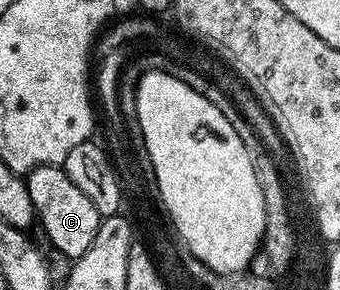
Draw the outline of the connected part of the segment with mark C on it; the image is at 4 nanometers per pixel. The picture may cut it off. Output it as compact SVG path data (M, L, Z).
M35 164L30 174L25 174L24 180L28 187L28 195L32 199L32 207L37 224L42 224L46 237L69 259L76 259L92 247L92 239L96 239L99 216L96 207L92 207L92 199L68 179L62 165Z

